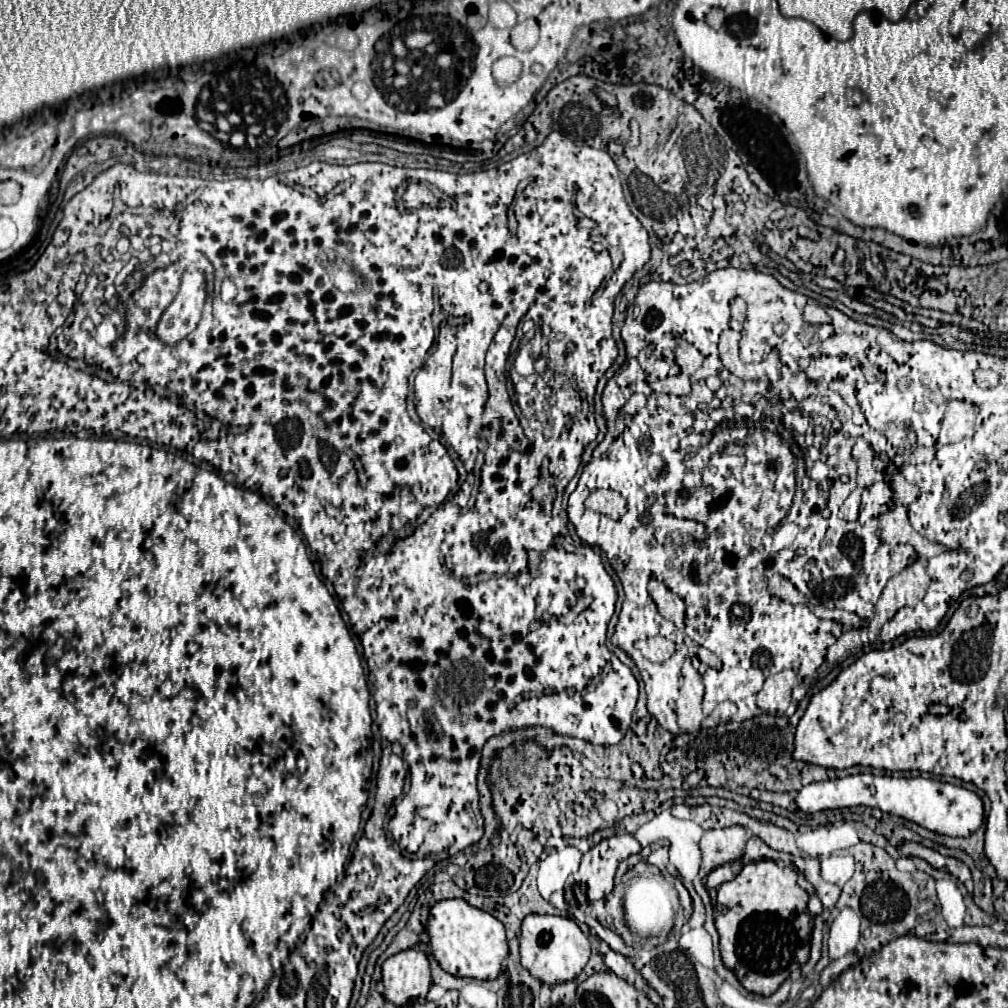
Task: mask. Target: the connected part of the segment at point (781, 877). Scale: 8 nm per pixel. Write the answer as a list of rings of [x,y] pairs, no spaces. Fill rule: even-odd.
[[[773,860],[745,864],[737,878],[719,886],[715,926],[721,938],[721,958],[749,992],[771,996],[791,972],[807,962],[811,940],[807,900],[809,894],[797,884],[797,870],[781,868]]]

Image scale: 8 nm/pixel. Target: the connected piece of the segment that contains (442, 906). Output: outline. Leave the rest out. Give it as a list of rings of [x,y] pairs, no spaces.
[[[453,898],[437,902],[429,912],[427,932],[431,936],[431,954],[445,972],[477,980],[495,980],[503,972],[503,962],[509,954],[503,924],[491,914],[469,906],[465,900]]]

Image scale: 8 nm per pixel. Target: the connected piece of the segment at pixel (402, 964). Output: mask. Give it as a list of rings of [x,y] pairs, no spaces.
[[[409,948],[409,950],[403,950],[395,956],[391,956],[383,964],[383,986],[385,986],[383,996],[389,1002],[393,1002],[395,1006],[407,1006],[407,1004],[413,1004],[415,1000],[423,1002],[431,988],[431,968],[429,968],[427,954],[421,950]]]

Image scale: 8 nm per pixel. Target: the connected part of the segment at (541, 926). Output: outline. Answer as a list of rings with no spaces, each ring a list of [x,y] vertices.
[[[539,914],[527,916],[523,920],[519,940],[521,940],[523,968],[527,968],[531,976],[539,978],[547,986],[575,980],[583,972],[591,956],[589,940],[581,932],[581,928],[571,918],[563,918],[563,916],[539,916]]]

